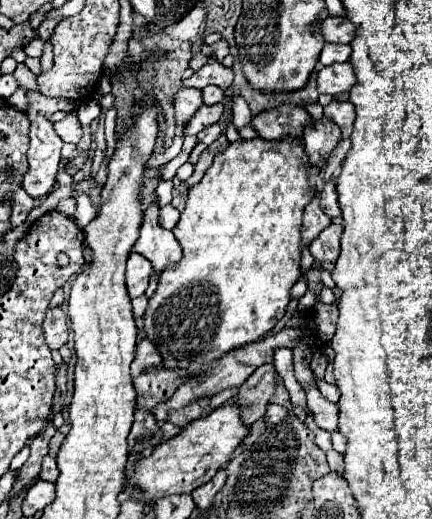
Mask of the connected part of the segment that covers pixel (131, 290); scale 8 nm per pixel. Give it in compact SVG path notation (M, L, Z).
M132 253L126 265L126 285L128 285L128 295L132 299L144 295L150 275L152 275L152 263L146 257Z

